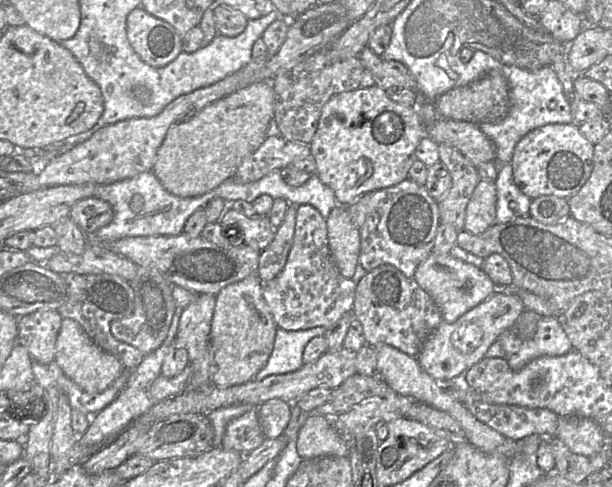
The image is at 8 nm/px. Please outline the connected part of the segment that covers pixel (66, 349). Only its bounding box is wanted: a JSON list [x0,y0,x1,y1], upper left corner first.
[54,318,125,393]

